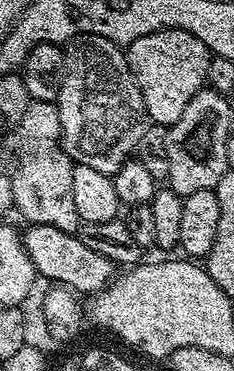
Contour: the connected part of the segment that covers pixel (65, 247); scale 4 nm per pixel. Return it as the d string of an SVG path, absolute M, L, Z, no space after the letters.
M34 223L26 226L23 244L27 257L31 257L31 265L42 280L54 279L51 280L54 284L64 285L74 292L96 293L114 278L115 264L110 259L95 253L95 249L87 249L80 237L63 229L55 229L55 225Z

